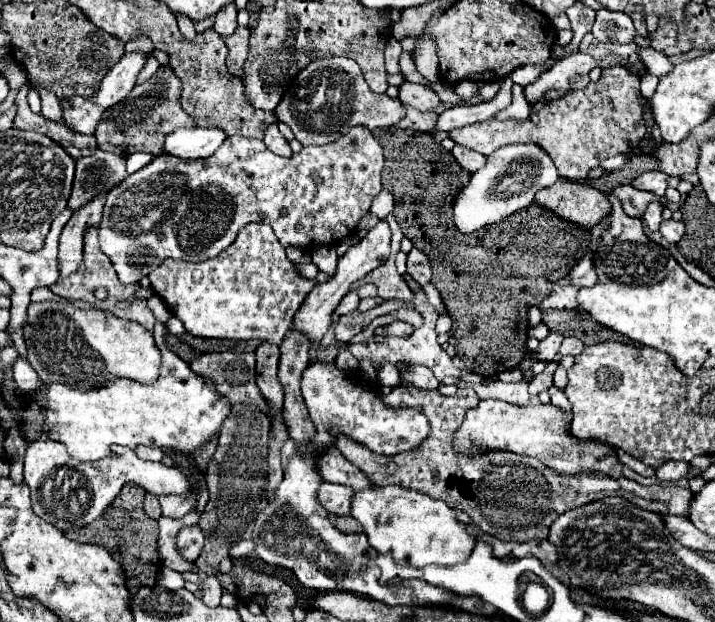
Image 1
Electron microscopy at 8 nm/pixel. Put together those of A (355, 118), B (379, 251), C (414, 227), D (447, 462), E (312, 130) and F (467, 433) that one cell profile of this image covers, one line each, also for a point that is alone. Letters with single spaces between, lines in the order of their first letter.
A E
B
C
D
F

